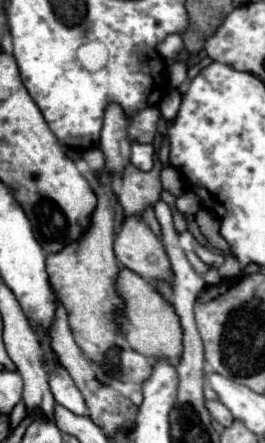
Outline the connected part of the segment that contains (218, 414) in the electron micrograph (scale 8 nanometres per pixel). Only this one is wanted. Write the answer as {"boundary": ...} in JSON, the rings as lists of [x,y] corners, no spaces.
{"boundary":[[[207,400],[207,402],[205,402],[205,408],[209,410],[211,418],[217,420],[219,424],[223,424],[223,426],[231,426],[231,424],[233,424],[231,412],[229,412],[221,402],[217,402],[217,400]]]}

